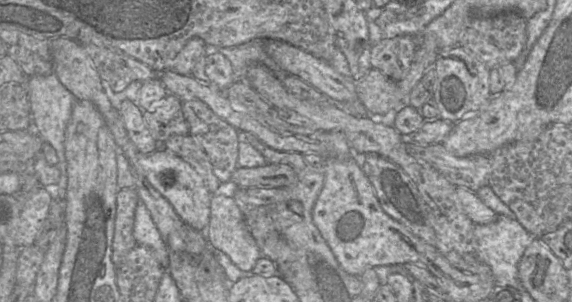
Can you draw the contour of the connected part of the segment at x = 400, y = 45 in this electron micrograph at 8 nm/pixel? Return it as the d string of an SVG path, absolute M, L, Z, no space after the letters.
M416 36L382 40L371 48L371 68L381 71L394 82L399 82L407 75L419 44Z

